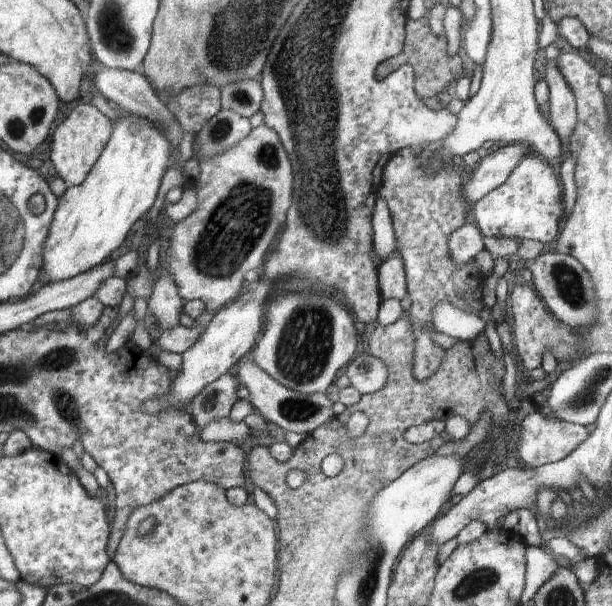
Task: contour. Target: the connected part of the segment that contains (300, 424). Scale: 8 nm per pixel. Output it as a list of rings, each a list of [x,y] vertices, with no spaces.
[[[241,362],[236,368],[236,378],[240,385],[249,390],[250,402],[255,412],[260,414],[273,427],[283,428],[287,432],[299,434],[311,434],[313,430],[329,422],[334,415],[344,412],[345,404],[341,401],[331,403],[325,393],[313,393],[310,395],[285,388],[285,385],[272,379],[262,368],[254,362]]]

